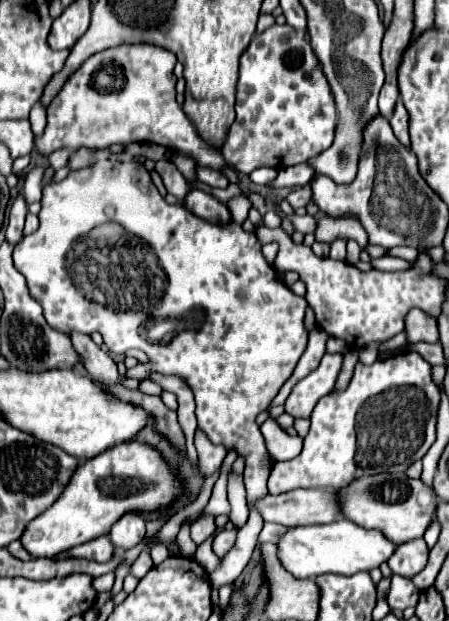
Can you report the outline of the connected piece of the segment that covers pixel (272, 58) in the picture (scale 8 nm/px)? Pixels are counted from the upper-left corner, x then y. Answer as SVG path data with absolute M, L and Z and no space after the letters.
M273 24L271 28L253 36L253 40L239 58L235 112L237 118L227 134L221 152L225 162L241 174L251 174L255 168L261 166L271 166L277 170L285 166L295 166L319 156L319 152L331 146L333 130L337 124L337 108L327 78L323 76L319 60L315 60L315 52L311 50L305 34L293 30L289 24Z

